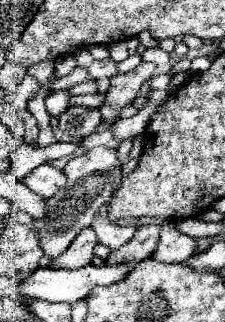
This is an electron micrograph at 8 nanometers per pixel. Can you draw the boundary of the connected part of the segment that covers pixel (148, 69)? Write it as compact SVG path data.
M142 62L136 70L118 74L110 80L110 90L106 92L106 100L100 106L100 114L110 124L116 122L120 110L126 104L132 104L132 100L140 94L140 88L144 82L148 82L154 76L154 64Z

